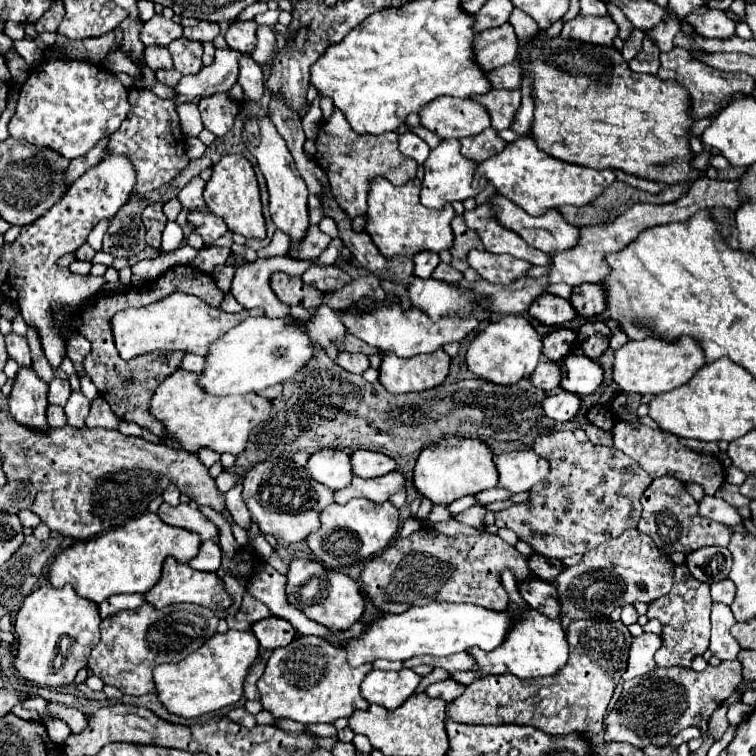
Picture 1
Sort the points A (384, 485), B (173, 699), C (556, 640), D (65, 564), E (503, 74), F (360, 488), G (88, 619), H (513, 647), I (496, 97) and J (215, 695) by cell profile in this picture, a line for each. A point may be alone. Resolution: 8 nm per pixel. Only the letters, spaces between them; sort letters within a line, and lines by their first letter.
A F
B J
C H
D
E
G
I

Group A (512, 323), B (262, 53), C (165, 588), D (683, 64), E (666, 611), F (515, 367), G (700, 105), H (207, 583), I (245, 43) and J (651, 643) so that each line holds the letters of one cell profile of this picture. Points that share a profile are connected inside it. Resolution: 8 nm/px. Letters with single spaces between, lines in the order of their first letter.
A F
B
C H
D G
E
I
J

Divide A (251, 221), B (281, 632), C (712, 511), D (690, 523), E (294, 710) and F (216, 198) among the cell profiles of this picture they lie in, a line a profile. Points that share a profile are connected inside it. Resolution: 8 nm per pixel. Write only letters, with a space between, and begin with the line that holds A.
A F
B
C
D
E

